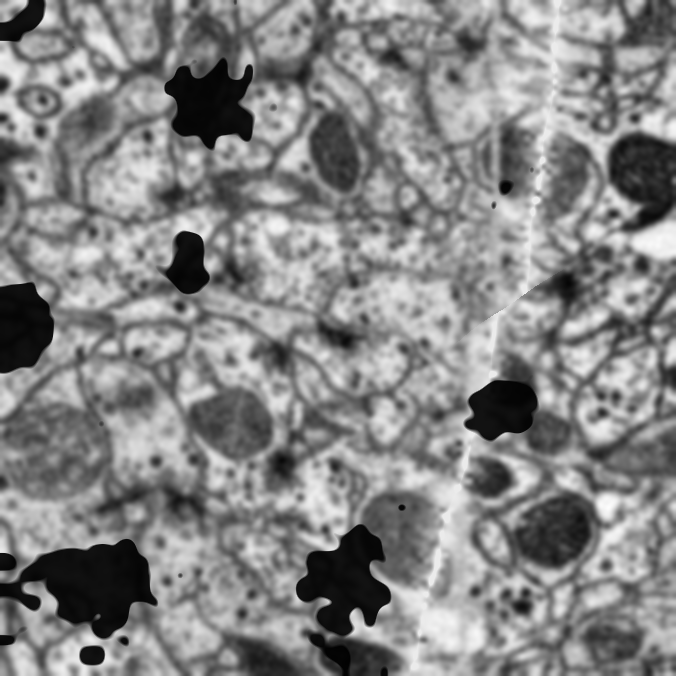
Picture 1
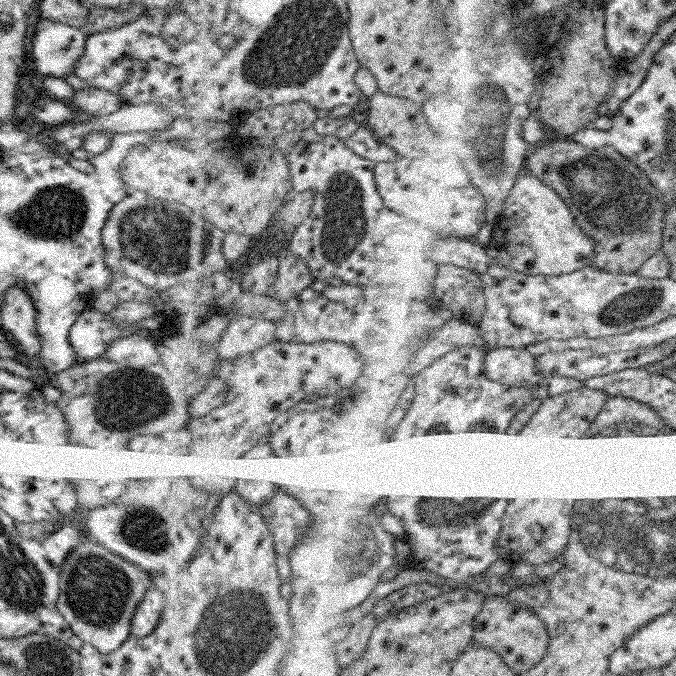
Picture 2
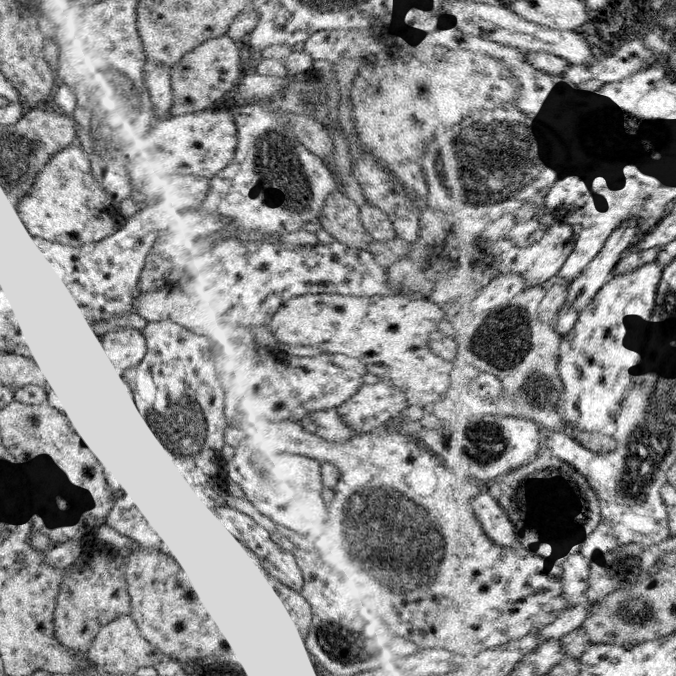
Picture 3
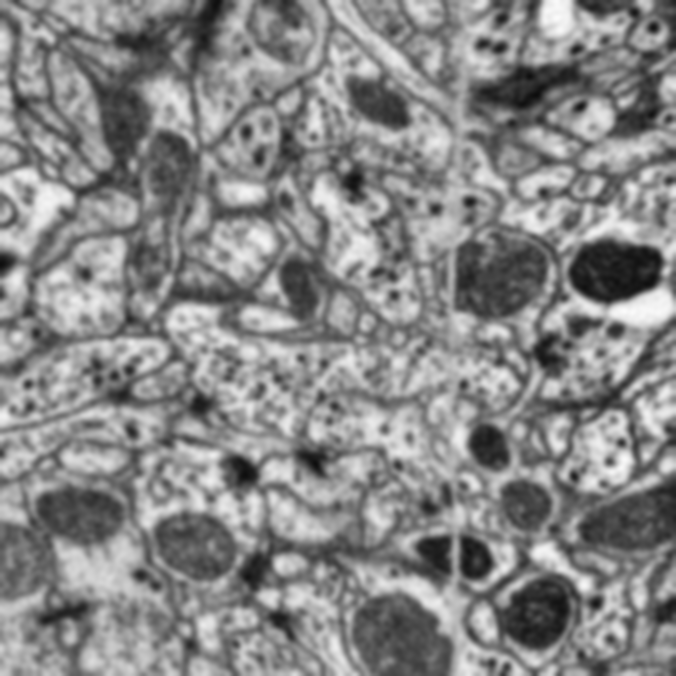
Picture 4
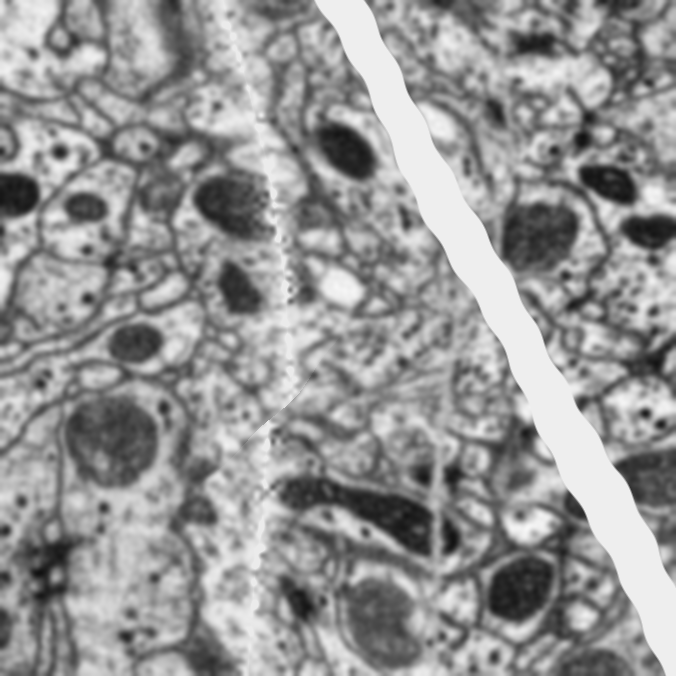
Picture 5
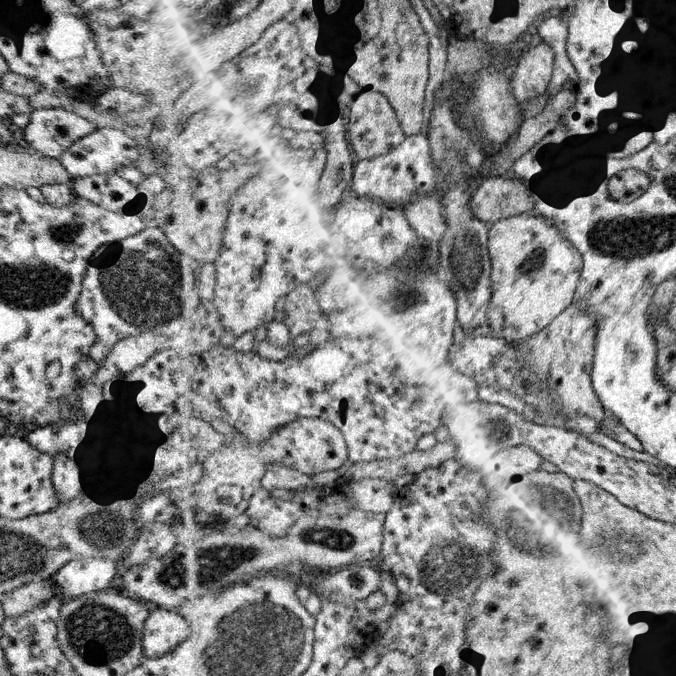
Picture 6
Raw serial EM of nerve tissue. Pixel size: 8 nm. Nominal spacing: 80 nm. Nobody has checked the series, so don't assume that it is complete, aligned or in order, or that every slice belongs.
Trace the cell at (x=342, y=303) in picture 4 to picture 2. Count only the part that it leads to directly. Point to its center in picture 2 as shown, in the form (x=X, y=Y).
(x=295, y=278)

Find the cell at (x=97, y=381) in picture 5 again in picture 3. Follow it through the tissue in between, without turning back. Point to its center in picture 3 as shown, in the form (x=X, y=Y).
(x=120, y=349)

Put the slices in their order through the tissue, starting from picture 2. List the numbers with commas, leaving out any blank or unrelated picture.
2, 3, 1, 4, 6, 5

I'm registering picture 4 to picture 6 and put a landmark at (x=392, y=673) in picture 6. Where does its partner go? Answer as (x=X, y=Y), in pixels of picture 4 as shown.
(x=263, y=659)

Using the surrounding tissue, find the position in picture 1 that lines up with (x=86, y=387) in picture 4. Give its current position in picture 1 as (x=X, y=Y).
(x=141, y=272)

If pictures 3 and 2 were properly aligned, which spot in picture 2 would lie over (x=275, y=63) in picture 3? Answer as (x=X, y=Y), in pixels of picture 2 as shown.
(x=337, y=123)

